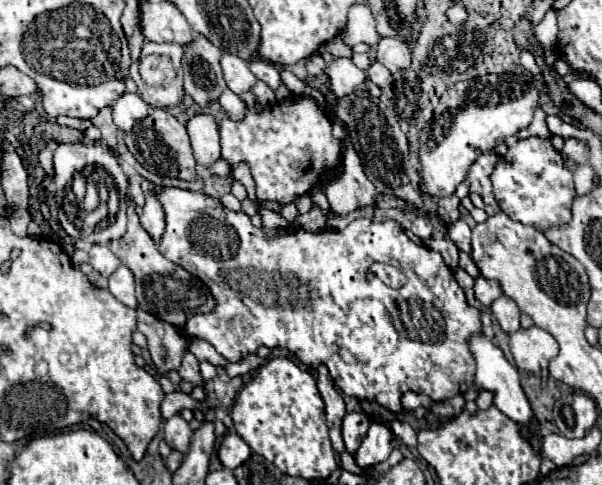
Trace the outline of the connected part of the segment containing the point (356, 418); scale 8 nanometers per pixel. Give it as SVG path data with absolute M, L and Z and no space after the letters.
M351 412L343 418L343 428L341 428L341 434L343 434L343 442L345 442L345 448L349 454L355 454L355 450L359 448L361 440L365 438L369 430L369 418L361 412Z

